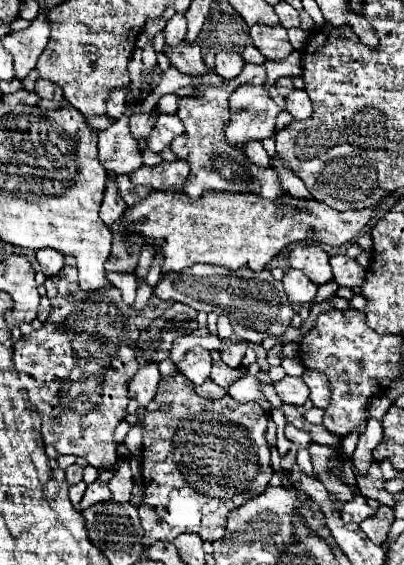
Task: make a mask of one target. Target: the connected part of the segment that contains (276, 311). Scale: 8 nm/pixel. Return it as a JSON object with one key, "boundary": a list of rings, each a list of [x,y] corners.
{"boundary":[[[192,265],[188,271],[180,271],[180,273],[172,273],[166,275],[154,289],[154,293],[164,299],[164,301],[178,301],[178,303],[186,303],[190,307],[194,307],[196,311],[204,311],[204,313],[216,313],[216,315],[226,315],[234,327],[234,333],[248,341],[248,343],[262,343],[266,337],[282,337],[284,331],[288,329],[292,317],[294,317],[294,309],[290,305],[268,305],[268,291],[272,295],[272,289],[268,289],[266,279],[256,279],[256,273],[250,269],[240,269],[240,271],[228,271],[224,267],[214,267],[214,265]]]}

